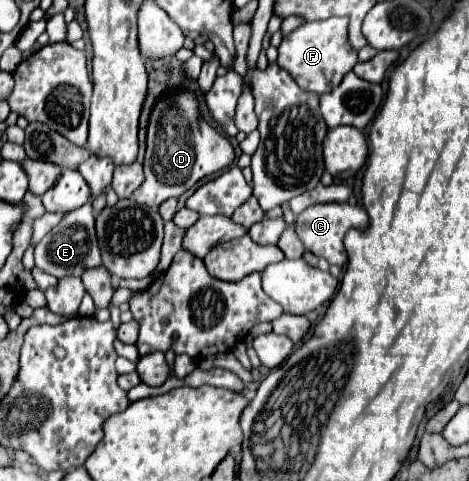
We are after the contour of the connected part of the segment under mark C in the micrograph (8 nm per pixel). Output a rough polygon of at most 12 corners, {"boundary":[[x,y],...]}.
{"boundary":[[358,204],[308,206],[296,218],[304,248],[330,264],[346,262],[344,234],[364,228]]}

